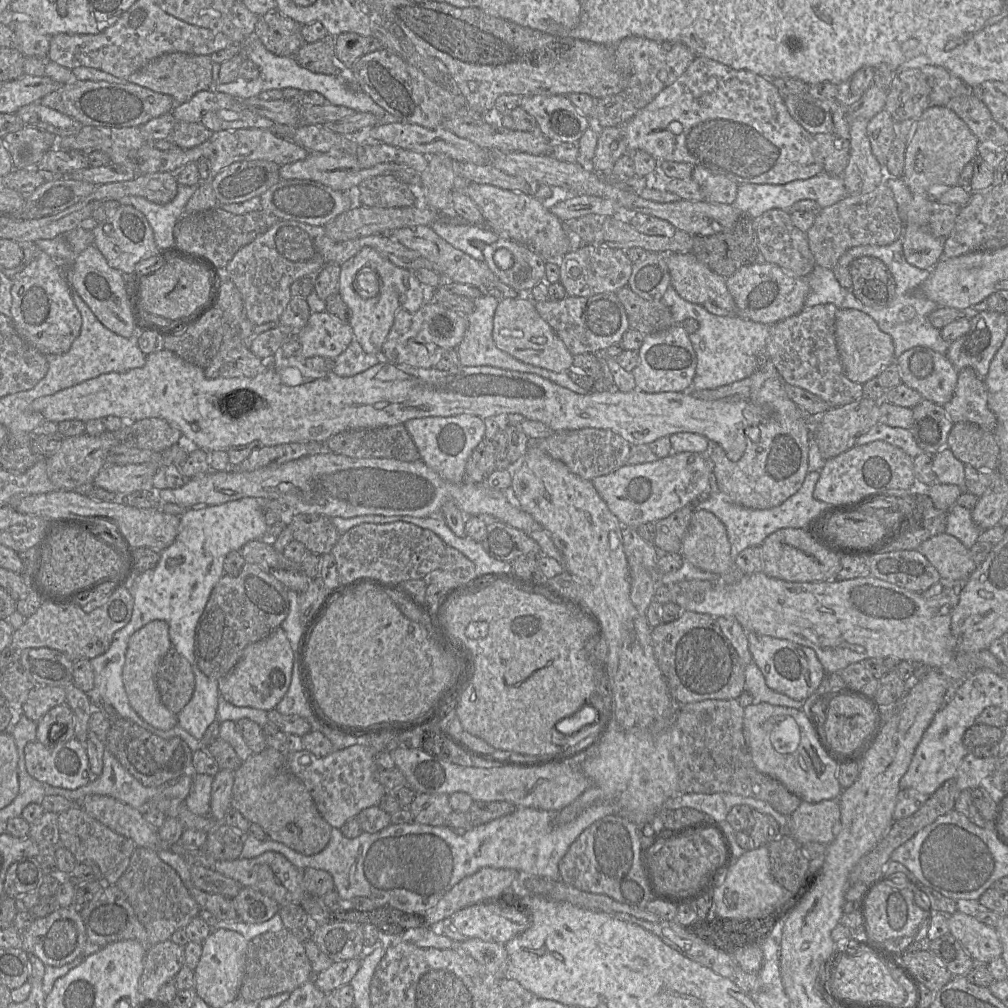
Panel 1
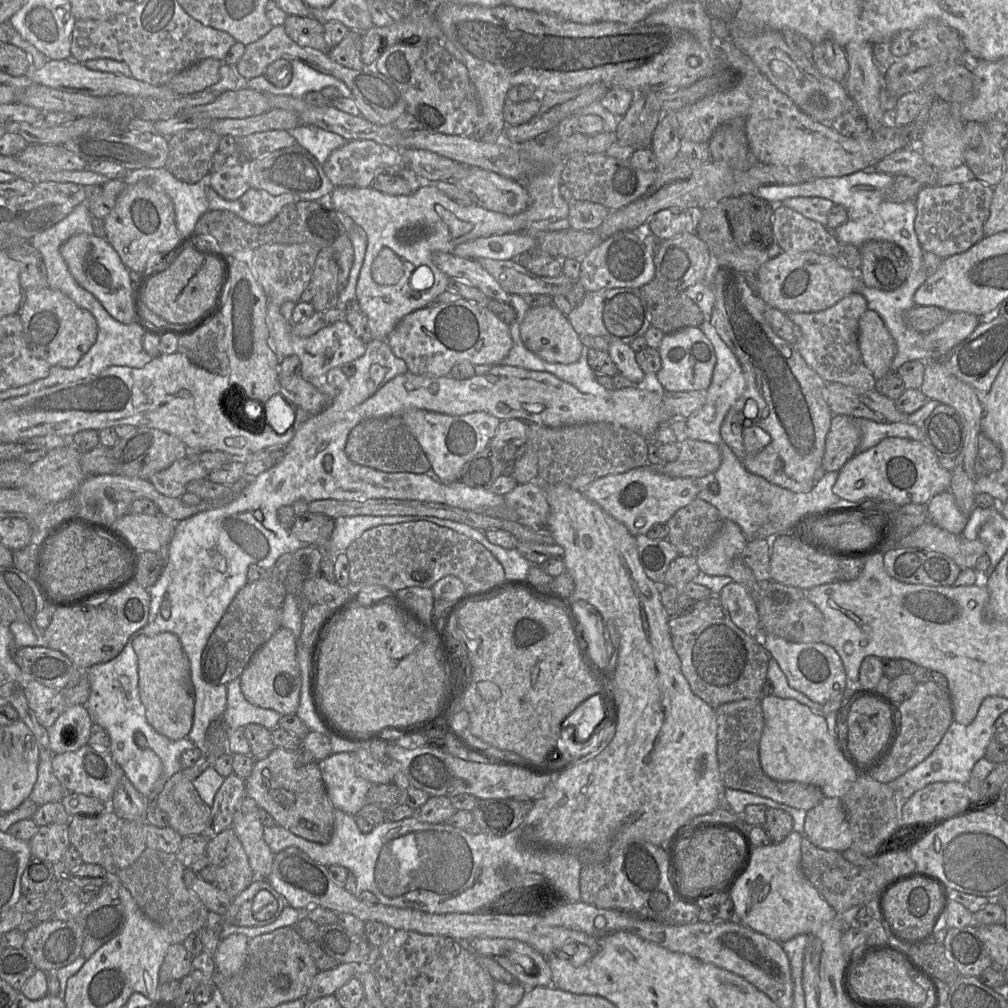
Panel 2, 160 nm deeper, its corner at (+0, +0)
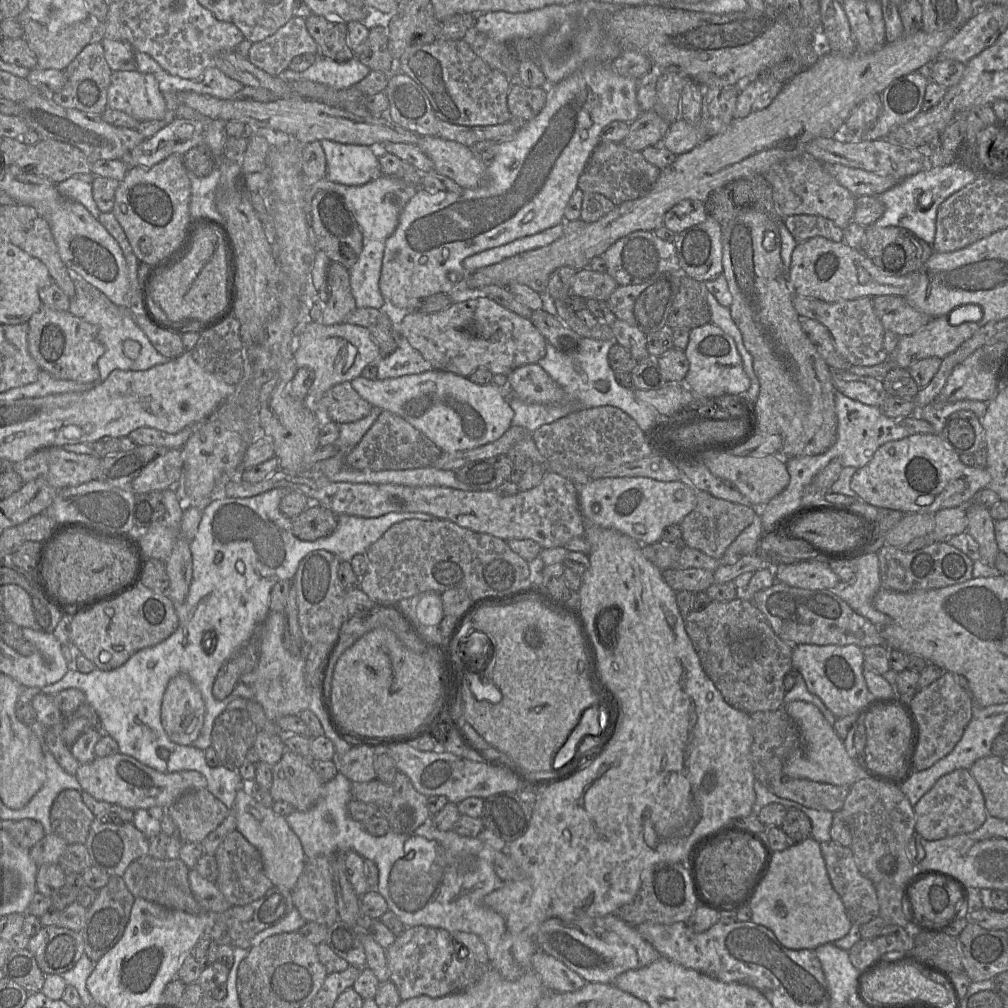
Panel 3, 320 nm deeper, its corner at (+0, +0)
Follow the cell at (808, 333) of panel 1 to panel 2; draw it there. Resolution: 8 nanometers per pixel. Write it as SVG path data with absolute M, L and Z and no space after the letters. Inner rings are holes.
M854 292L823 311L788 313L789 319L799 326L801 331L800 339L791 345L805 362L826 383L837 382L852 387L857 395L873 390L876 381L864 365L858 346L858 322L867 309L865 297Z

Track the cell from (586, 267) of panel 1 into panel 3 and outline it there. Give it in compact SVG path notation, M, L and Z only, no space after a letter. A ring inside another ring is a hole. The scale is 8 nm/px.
M634 231L624 237L621 237L614 242L601 257L605 261L605 271L613 277L618 286L642 284L653 278L658 277L660 274L668 271L680 270L679 260L676 254L676 248L674 243L664 241L658 238L654 231Z

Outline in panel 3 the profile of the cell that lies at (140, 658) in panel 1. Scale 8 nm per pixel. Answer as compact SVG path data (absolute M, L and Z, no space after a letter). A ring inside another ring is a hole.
M178 674L169 681L160 716L172 742L193 746L203 727L205 705L200 690L187 675Z

